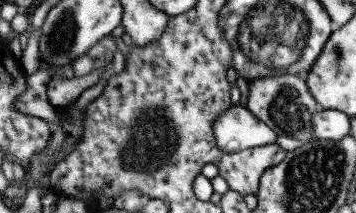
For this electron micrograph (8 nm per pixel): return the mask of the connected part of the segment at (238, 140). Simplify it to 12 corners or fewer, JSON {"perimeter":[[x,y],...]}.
{"perimeter":[[241,104],[216,121],[227,153],[269,146],[277,137]]}

